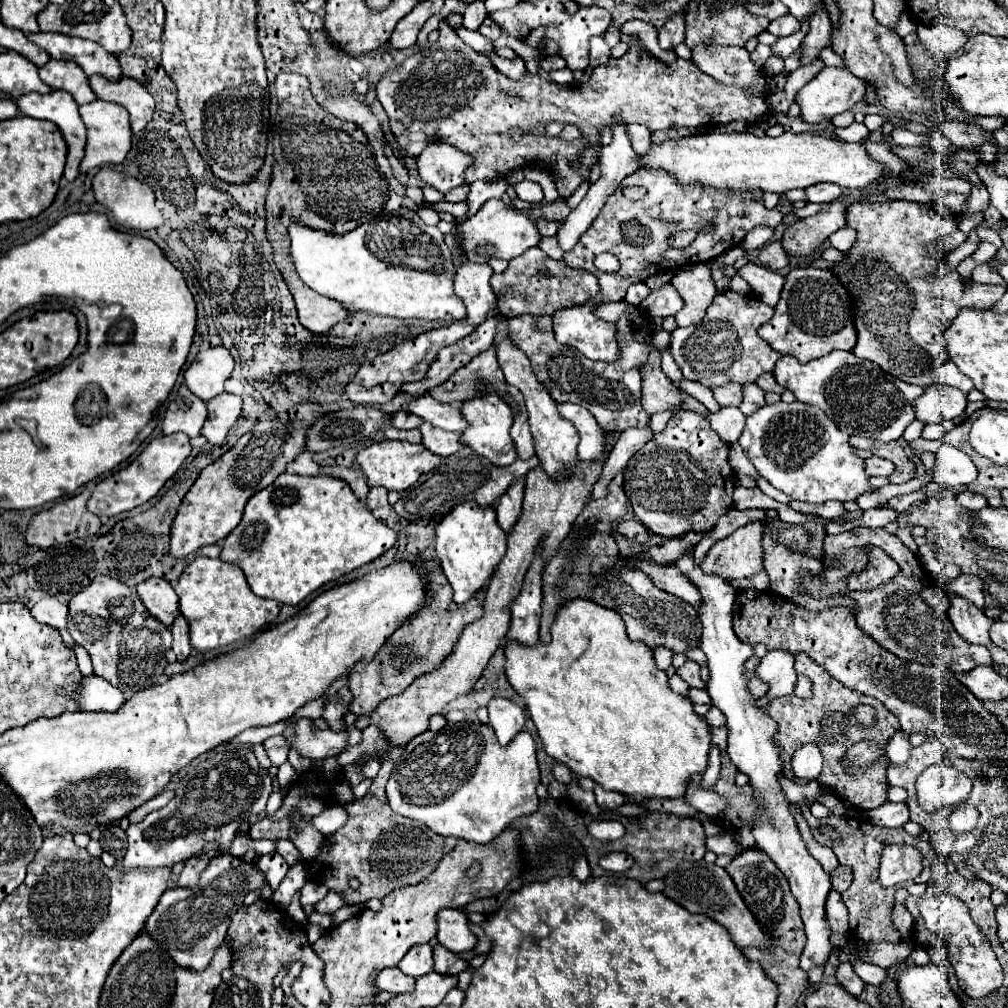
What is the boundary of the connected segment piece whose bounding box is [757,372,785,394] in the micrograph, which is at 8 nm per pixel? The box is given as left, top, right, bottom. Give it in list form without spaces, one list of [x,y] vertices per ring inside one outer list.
[[[767,372],[767,374],[761,374],[759,378],[757,378],[757,386],[761,386],[765,392],[777,392],[777,394],[781,394],[785,388],[773,378],[773,374],[771,372]]]

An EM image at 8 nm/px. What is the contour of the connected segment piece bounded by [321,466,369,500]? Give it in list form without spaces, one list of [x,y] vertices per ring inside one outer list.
[[[323,466],[321,470],[323,470],[325,476],[335,476],[335,478],[345,480],[351,486],[351,490],[357,494],[359,500],[367,498],[369,486],[365,482],[366,478],[363,476],[363,472],[357,466],[351,466],[351,468],[345,468],[345,466]]]

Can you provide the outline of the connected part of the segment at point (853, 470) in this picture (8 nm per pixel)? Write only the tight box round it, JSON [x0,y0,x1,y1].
[739,400,871,504]

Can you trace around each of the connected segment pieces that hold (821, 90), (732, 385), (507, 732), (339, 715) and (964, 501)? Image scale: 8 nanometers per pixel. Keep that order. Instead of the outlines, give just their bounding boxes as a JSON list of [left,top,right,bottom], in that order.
[[795,66,867,124],[713,382,741,406],[489,698,525,746],[323,686,353,732],[957,490,989,512]]

